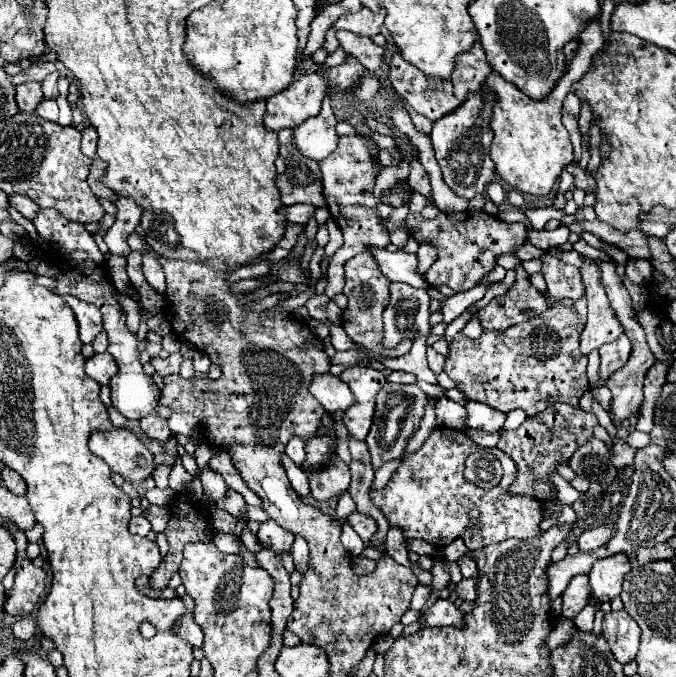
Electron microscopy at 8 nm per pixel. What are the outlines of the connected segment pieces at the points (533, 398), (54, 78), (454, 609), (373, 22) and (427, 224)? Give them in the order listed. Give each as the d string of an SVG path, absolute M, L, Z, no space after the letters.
M552 306L544 314L526 320L522 324L514 324L514 328L506 328L502 332L482 330L480 338L468 338L458 332L450 344L450 354L444 364L444 372L456 382L456 388L468 398L476 402L484 402L500 412L510 412L516 408L526 410L528 416L542 412L546 406L554 402L566 402L578 406L580 396L590 390L586 378L586 356L580 352L580 334L584 324L580 322L574 308Z
M54 72L54 74L50 74L50 76L46 76L46 80L42 82L42 92L44 92L44 98L48 98L48 100L56 100L58 96L60 96L60 92L58 92L58 88L56 88L56 82L58 82L58 72Z
M438 598L420 616L420 622L424 626L458 626L458 624L462 624L462 612L460 612L460 608L452 600Z
M362 8L354 14L342 14L332 26L336 30L348 30L348 32L354 32L358 36L376 36L380 34L380 26L384 22L384 12L370 12L368 8Z
M476 210L476 216L472 212L444 212L444 222L440 218L406 218L404 228L420 244L432 244L438 252L436 262L426 270L426 282L432 288L450 286L456 292L466 292L482 282L496 266L496 258L502 254L516 254L516 248L526 242L528 234L524 224L508 224L482 210Z

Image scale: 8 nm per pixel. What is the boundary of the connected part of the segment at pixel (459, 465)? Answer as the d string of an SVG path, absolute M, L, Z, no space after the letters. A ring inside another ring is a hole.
M438 426L414 454L404 458L382 490L370 492L370 498L390 524L398 524L404 530L404 538L422 538L434 546L446 546L454 538L462 538L470 550L480 550L508 538L536 538L544 518L542 508L532 498L510 496L506 492L516 476L516 466L510 456L498 448L492 452L504 470L500 484L492 490L482 490L464 480L464 460L476 450L482 448L468 434ZM472 522L480 526L470 526Z

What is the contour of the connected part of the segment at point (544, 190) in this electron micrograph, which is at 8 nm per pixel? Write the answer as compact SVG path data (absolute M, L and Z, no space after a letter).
M594 18L580 34L580 48L568 66L566 78L560 80L560 84L552 90L552 94L546 100L530 100L528 96L522 96L522 92L518 92L514 84L502 80L502 76L498 76L496 72L488 76L488 86L498 96L498 104L494 106L494 116L492 116L494 140L490 156L496 164L498 176L512 190L532 196L546 196L556 184L562 168L572 162L574 156L572 156L570 136L562 124L562 102L572 84L576 82L576 78L584 76L590 70L592 56L600 52L602 46L604 38L600 28L600 18Z

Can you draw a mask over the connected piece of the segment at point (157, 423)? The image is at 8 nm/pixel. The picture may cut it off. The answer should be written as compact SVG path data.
M156 412L146 416L146 418L142 418L142 420L140 420L140 428L142 428L150 438L156 439L163 444L169 440L168 421L161 419L160 416L156 415Z

